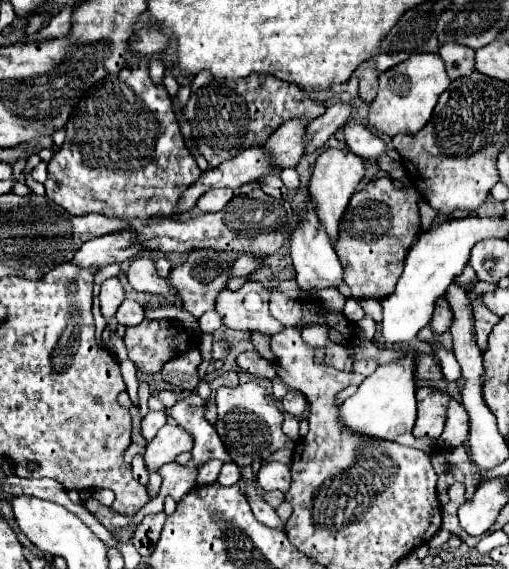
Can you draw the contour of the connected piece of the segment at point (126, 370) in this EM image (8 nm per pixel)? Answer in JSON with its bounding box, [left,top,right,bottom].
[119,358,139,404]

